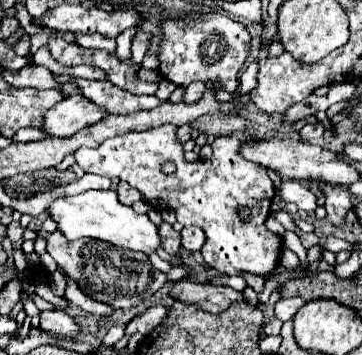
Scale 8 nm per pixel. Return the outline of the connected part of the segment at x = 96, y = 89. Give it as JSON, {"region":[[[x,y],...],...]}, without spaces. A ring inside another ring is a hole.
{"region":[[[54,76],[56,82],[76,82],[80,86],[80,92],[108,108],[110,114],[134,114],[134,112],[142,112],[142,110],[152,110],[156,106],[162,104],[160,98],[156,96],[136,96],[136,94],[128,94],[124,92],[122,88],[116,88],[112,82],[98,82],[98,80],[74,80],[74,78],[68,78],[68,76]]]}

